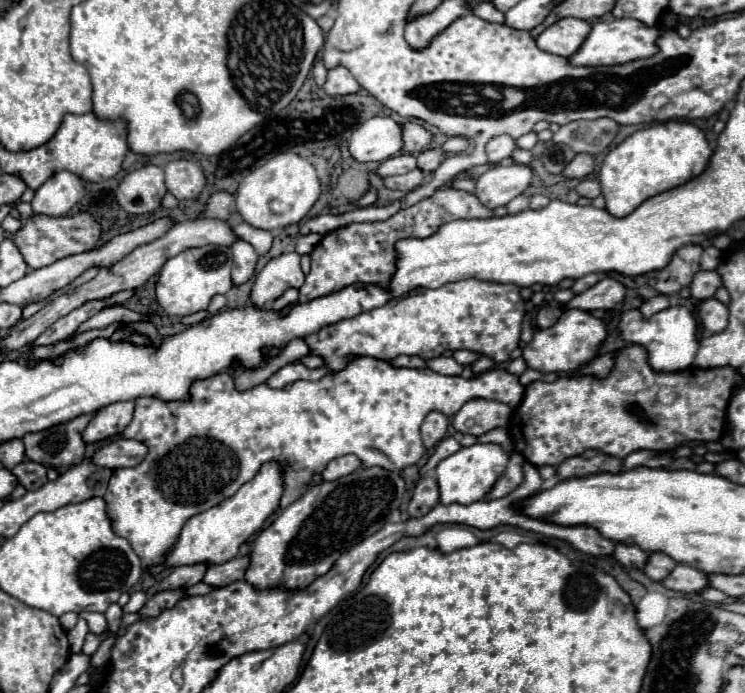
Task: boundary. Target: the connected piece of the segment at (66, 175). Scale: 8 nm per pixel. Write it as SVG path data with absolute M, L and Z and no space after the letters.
M56 172L34 194L32 210L44 216L64 216L82 198L82 180L70 172Z

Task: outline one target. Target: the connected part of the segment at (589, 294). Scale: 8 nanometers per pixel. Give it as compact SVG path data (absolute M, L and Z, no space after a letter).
M606 276L596 286L588 288L582 294L576 294L566 304L566 308L580 308L580 310L586 310L586 312L600 310L600 308L602 310L612 310L616 304L622 302L624 294L626 294L626 288L618 280Z

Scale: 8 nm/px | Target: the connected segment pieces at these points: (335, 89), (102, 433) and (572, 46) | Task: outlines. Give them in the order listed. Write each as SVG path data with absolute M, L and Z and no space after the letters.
M336 66L336 68L328 70L324 90L330 96L342 96L342 94L356 94L360 90L360 86L358 86L356 78L344 66Z
M114 402L106 408L100 408L86 430L82 432L84 442L102 442L124 432L124 428L134 418L134 402Z
M562 18L544 30L536 38L536 44L544 52L570 58L580 50L586 34L590 34L590 22L578 18Z

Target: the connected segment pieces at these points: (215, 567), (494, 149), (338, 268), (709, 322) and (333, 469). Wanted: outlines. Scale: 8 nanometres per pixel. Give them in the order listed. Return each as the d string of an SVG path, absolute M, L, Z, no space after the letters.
M238 556L230 562L224 562L224 564L212 564L212 566L208 566L208 572L204 574L202 582L210 584L214 588L224 588L232 582L238 582L244 578L248 560L250 560L248 556Z
M498 136L498 138L492 138L488 144L486 144L486 154L488 154L488 160L490 162L500 162L500 160L506 160L512 156L516 144L514 144L514 138L510 136Z
M440 188L434 196L400 210L392 218L384 222L368 222L368 224L348 224L338 230L328 232L320 244L312 250L312 270L306 276L306 282L300 286L300 296L294 304L306 304L310 300L334 294L350 284L376 284L388 290L390 280L396 270L396 242L404 238L430 238L438 232L438 228L446 222L460 218L494 218L494 212L478 202L478 198L470 192Z
M716 298L702 300L696 306L696 312L698 312L698 318L700 318L702 326L712 334L722 332L728 326L728 308L726 308L726 304L722 304Z
M348 454L348 456L342 456L342 458L336 458L332 460L324 470L322 470L322 480L324 482L332 482L332 480L338 480L346 474L352 474L356 468L360 466L358 458L354 454Z

